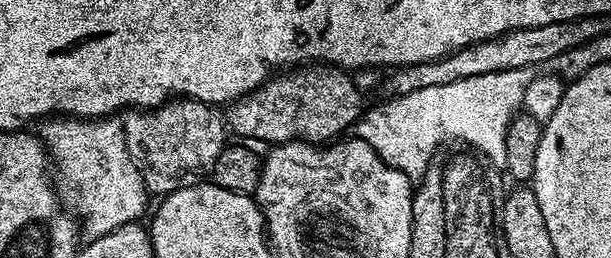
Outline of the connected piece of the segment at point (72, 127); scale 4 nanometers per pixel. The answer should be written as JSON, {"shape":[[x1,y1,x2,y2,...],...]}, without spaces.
{"shape":[[65,114,41,121,40,139,56,173,56,191,65,207,80,221,80,232,87,241,112,234,125,224,141,221,148,193,136,162,128,154,122,121,118,118,75,118]]}

